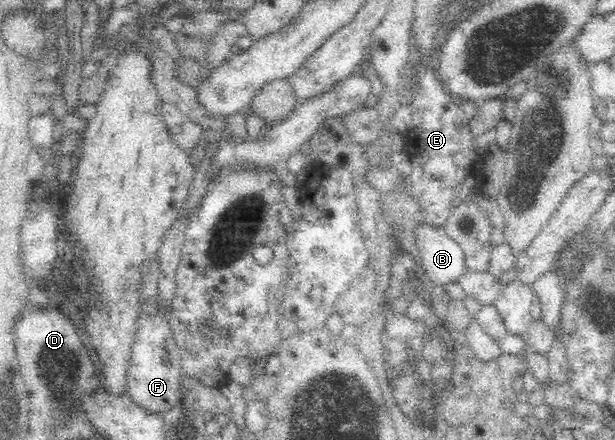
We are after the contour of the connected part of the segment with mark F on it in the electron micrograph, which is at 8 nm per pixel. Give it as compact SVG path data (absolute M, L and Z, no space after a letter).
M145 299L143 317L139 321L140 329L133 343L133 353L129 359L128 388L126 393L134 404L148 413L161 415L171 409L180 399L180 353L173 343L173 334L168 326L156 314L156 302Z

